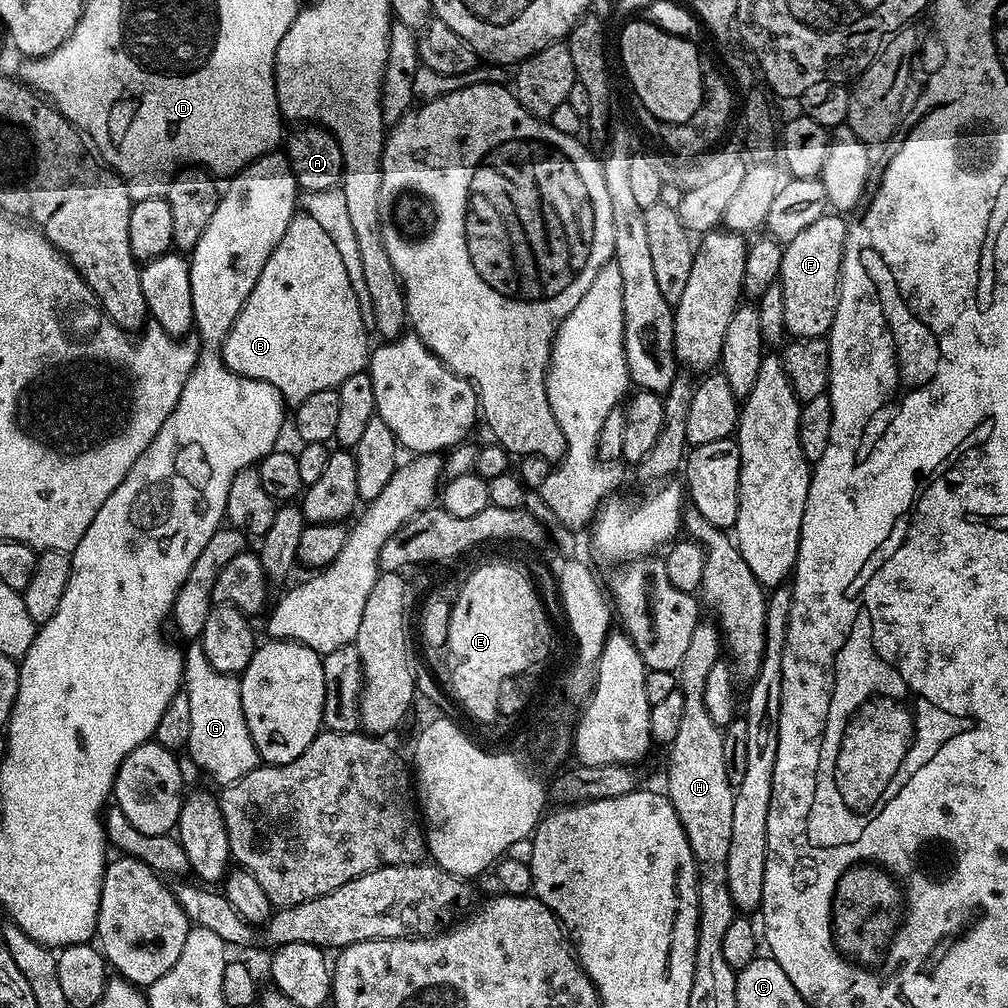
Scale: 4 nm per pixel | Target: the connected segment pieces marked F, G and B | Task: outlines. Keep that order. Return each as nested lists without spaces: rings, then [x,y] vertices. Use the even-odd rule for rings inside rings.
[[[825,214],[818,222],[810,222],[798,238],[783,245],[784,257],[779,285],[786,298],[787,335],[792,338],[827,337],[836,317],[836,302],[840,287],[840,267],[848,224],[840,214]]]
[[[199,642],[189,643],[187,647],[183,649],[184,674],[182,677],[182,691],[184,691],[184,693],[190,698],[190,738],[188,739],[188,747],[186,749],[187,755],[196,763],[197,769],[204,771],[205,768],[205,770],[217,780],[217,785],[223,786],[225,784],[233,784],[235,780],[242,778],[250,770],[261,767],[262,764],[258,750],[254,746],[254,742],[248,733],[248,727],[246,726],[246,714],[242,714],[242,694],[240,693],[239,679],[235,676],[227,676],[218,670],[214,670],[214,666],[210,666],[210,662],[206,662],[206,650],[202,650],[202,646]]]
[[[310,214],[300,215],[293,215],[282,242],[266,258],[266,266],[262,266],[262,274],[258,274],[258,282],[254,282],[254,290],[250,290],[250,298],[246,298],[222,349],[224,364],[230,370],[270,382],[292,406],[310,398],[310,394],[318,394],[318,390],[339,388],[350,374],[365,371],[370,355],[366,317],[358,306],[354,286],[350,286],[342,254]]]

